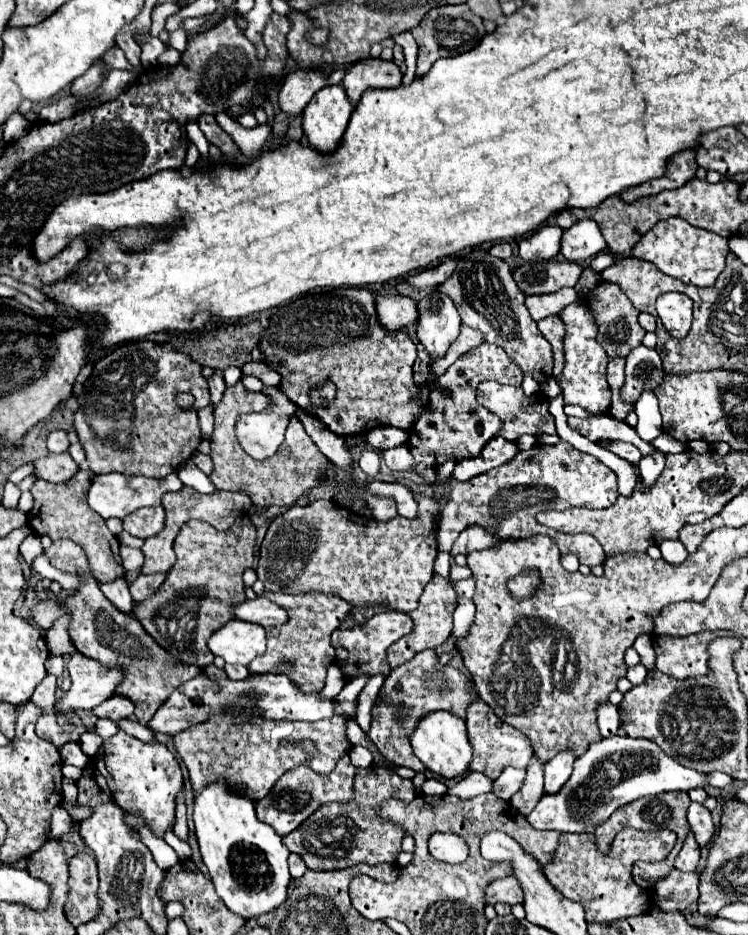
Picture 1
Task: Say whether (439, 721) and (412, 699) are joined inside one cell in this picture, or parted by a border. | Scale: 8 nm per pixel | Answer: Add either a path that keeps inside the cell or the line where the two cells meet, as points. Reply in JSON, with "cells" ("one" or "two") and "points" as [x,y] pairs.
{"cells":"two","points":[[416,728],[422,716],[434,713],[435,711],[449,711],[449,713],[453,713],[453,715],[458,717]]}

